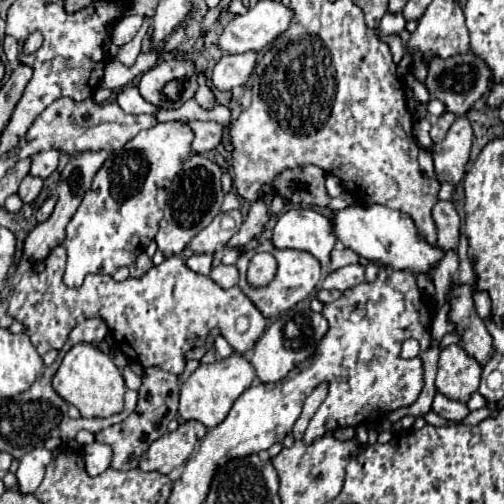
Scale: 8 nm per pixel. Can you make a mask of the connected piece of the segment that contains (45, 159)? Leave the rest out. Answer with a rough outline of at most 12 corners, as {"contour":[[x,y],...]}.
{"contour":[[57,149],[31,157],[31,175],[47,179],[59,165]]}

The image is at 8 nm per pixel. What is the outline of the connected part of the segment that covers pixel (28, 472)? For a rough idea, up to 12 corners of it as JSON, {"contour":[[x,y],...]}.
{"contour":[[37,447],[19,461],[21,493],[35,493],[51,451]]}

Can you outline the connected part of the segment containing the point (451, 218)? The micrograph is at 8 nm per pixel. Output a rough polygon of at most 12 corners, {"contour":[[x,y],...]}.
{"contour":[[437,201],[437,245],[443,251],[457,247],[461,217],[451,201]]}

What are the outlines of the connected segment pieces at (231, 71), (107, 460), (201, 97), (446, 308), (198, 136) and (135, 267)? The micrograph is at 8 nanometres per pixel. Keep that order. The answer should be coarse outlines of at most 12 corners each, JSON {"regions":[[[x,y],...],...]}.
{"regions":[[[257,53],[223,55],[213,69],[213,87],[243,87]],[[85,445],[85,467],[99,475],[111,465],[109,445]],[[199,75],[195,101],[205,109],[215,107],[215,97]],[[445,303],[433,321],[433,345],[457,327],[449,321],[451,303]],[[187,121],[195,153],[213,151],[221,143],[223,125]],[[145,253],[135,259],[129,267],[131,277],[145,275],[151,267],[151,261]]]}

